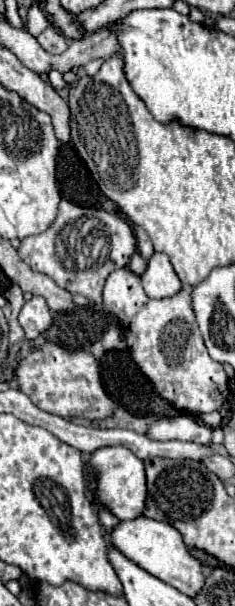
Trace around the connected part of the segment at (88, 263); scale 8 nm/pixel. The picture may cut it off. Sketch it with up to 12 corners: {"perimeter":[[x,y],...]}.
{"perimeter":[[60,201],[18,249],[30,269],[102,303],[136,237],[126,219]]}

